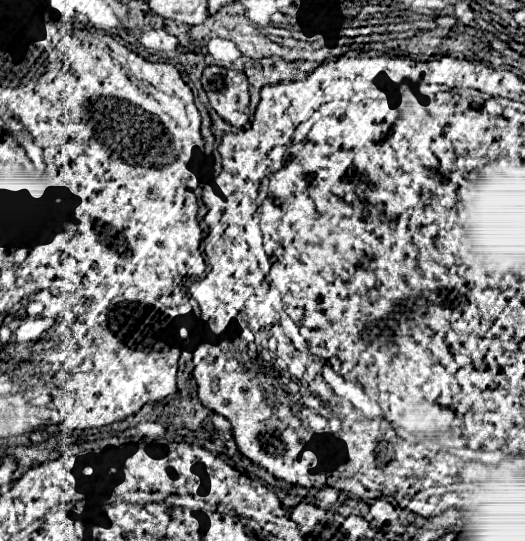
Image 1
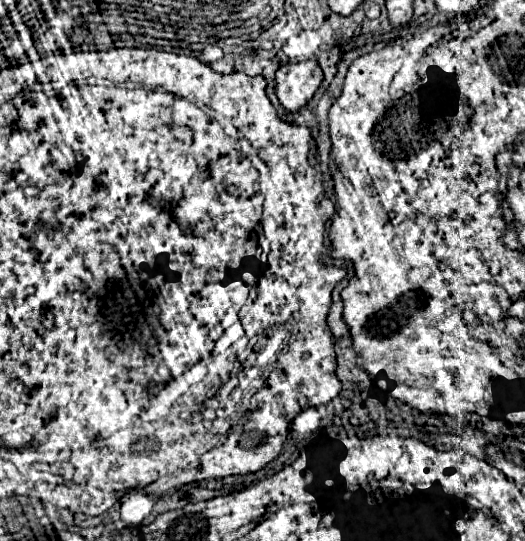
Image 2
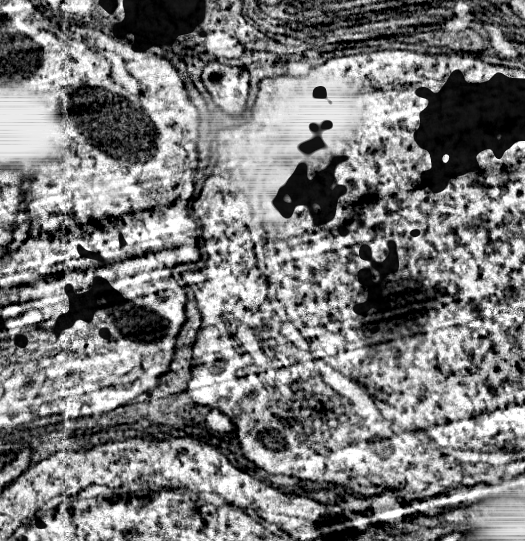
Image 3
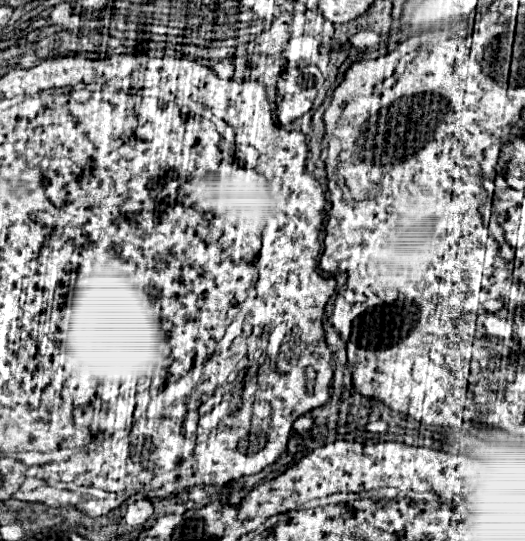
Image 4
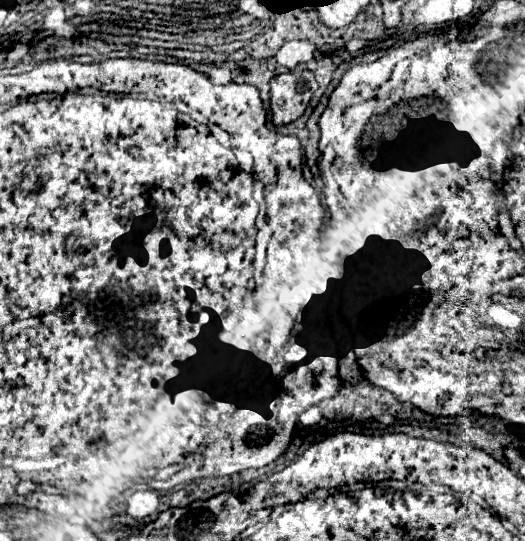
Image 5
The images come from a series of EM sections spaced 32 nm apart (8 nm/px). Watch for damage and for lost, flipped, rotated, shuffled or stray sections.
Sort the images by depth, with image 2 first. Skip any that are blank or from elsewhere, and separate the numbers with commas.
2, 3, 5, 4, 1

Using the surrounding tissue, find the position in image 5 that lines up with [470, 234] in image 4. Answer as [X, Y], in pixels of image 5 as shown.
[476, 228]

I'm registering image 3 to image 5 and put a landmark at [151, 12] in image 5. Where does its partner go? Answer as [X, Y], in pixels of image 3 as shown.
[367, 6]

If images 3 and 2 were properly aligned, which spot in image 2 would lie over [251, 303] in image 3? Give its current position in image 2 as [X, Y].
[273, 303]

